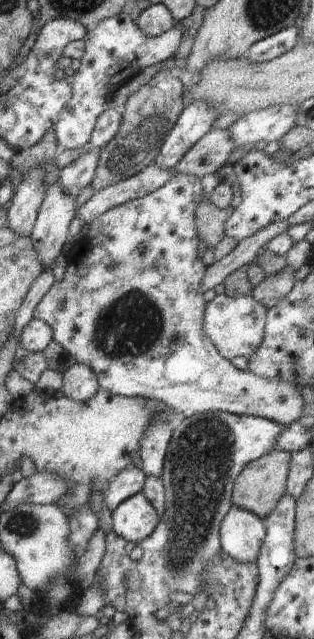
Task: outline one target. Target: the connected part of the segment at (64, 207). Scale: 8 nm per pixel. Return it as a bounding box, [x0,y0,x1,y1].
[30,181,76,269]

